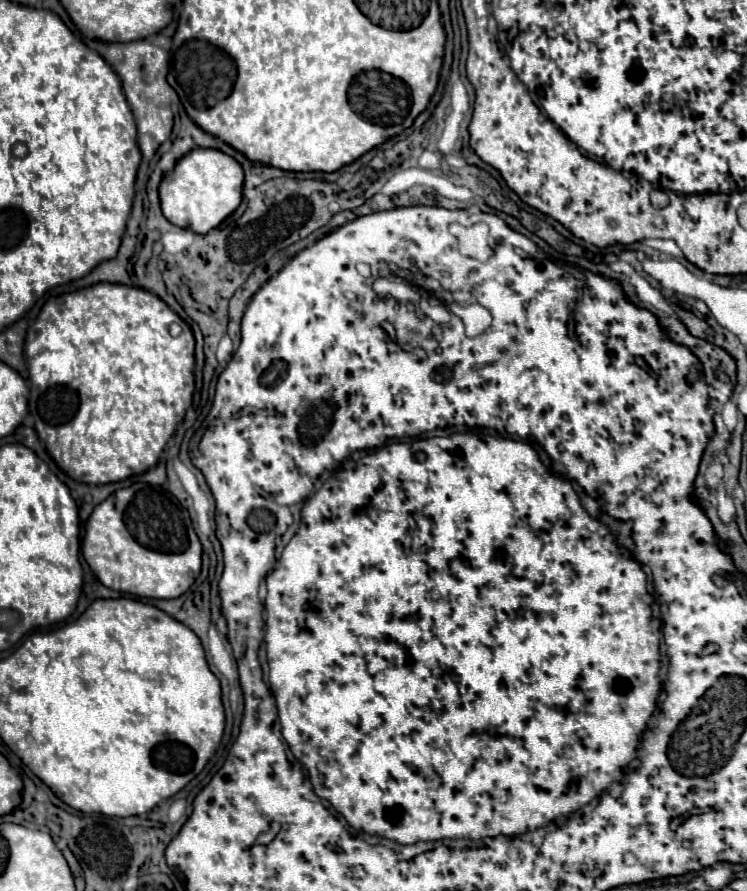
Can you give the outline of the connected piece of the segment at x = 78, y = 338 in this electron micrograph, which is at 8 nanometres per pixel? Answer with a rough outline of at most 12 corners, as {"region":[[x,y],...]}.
{"region":[[98,283],[28,328],[30,416],[70,478],[156,466],[192,330]]}

